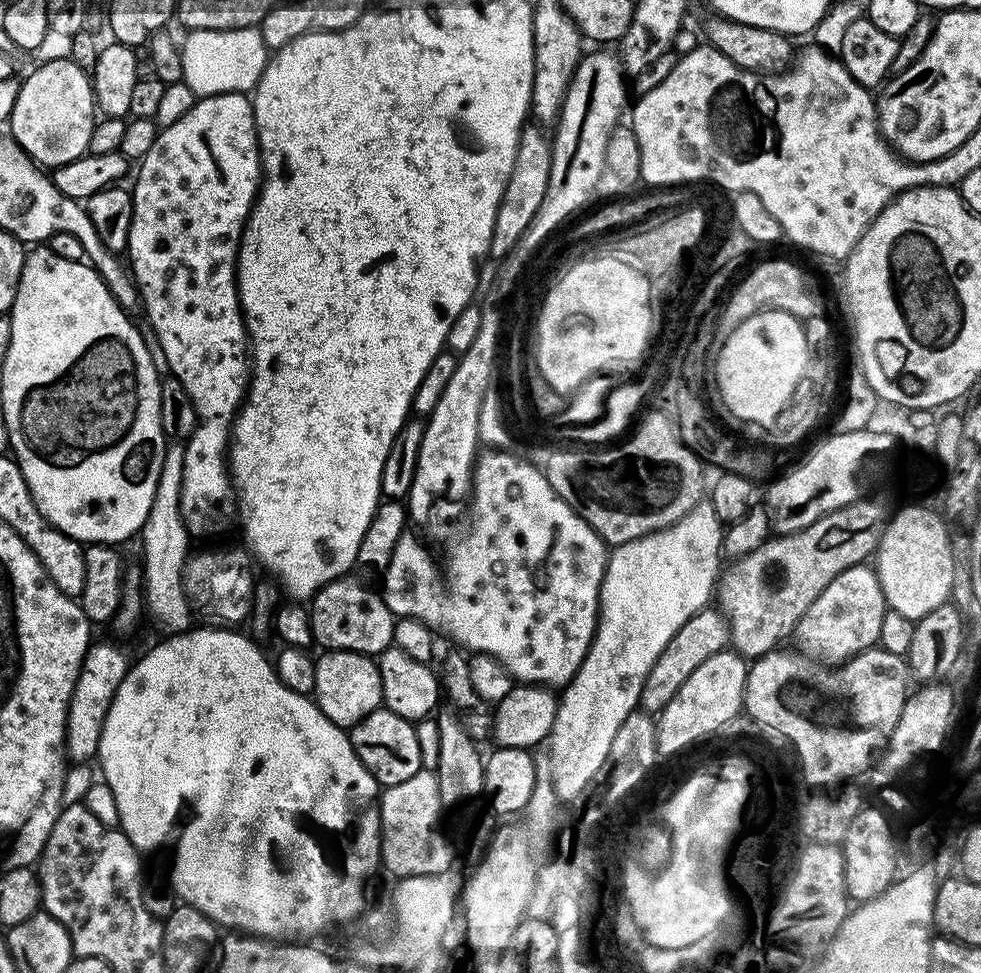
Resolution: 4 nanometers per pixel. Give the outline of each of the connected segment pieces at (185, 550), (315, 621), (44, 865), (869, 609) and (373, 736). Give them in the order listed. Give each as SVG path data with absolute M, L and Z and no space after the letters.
M172 442L165 447L162 474L154 494L152 509L142 529L144 536L144 564L142 563L142 595L147 615L164 631L179 634L189 631L194 624L194 612L184 592L184 563L190 555L190 535L184 528L179 512L180 484L182 483L185 445Z
M349 574L339 576L336 580L331 580L326 586L322 586L316 591L315 596L310 601L310 611L308 617L312 623L312 639L317 645L321 644L321 649L333 652L361 652L364 656L373 658L379 657L381 652L393 647L394 626L397 617L386 606L384 596L376 593L374 589L367 588L363 584L363 579L355 580L355 575Z
M87 803L61 807L54 830L50 830L44 854L38 861L38 871L44 882L43 907L66 925L72 934L75 951L81 957L100 957L103 952L108 952L108 944L112 944L112 948L124 944L124 948L136 948L136 952L156 952L156 944L160 944L166 924L148 908L141 853L128 841L125 832L119 827L103 824L88 807Z
M867 563L855 564L850 570L842 570L796 623L795 647L805 656L821 661L829 666L842 664L859 652L864 652L877 643L884 628L884 591L876 577L875 567Z
M381 706L353 724L350 739L362 766L366 766L366 770L370 770L370 774L376 779L377 785L385 789L406 782L408 778L413 778L422 771L422 750L418 750L416 724L394 714L389 708Z

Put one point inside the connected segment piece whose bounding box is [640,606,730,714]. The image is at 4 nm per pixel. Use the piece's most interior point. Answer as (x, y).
(706, 633)

